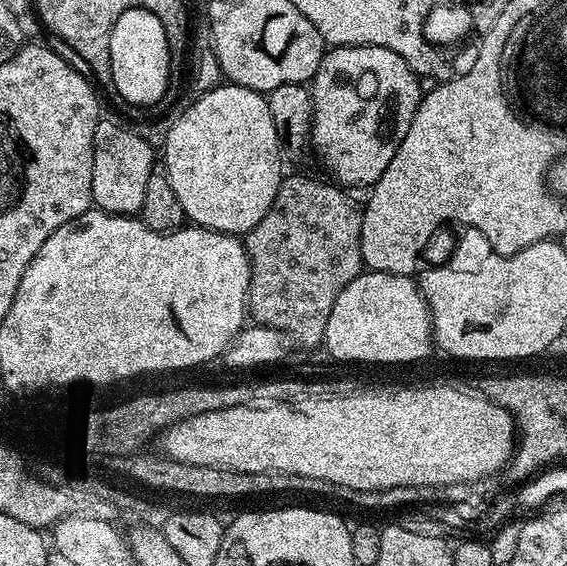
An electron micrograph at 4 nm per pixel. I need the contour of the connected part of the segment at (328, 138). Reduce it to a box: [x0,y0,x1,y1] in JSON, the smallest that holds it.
[309,46,421,187]

